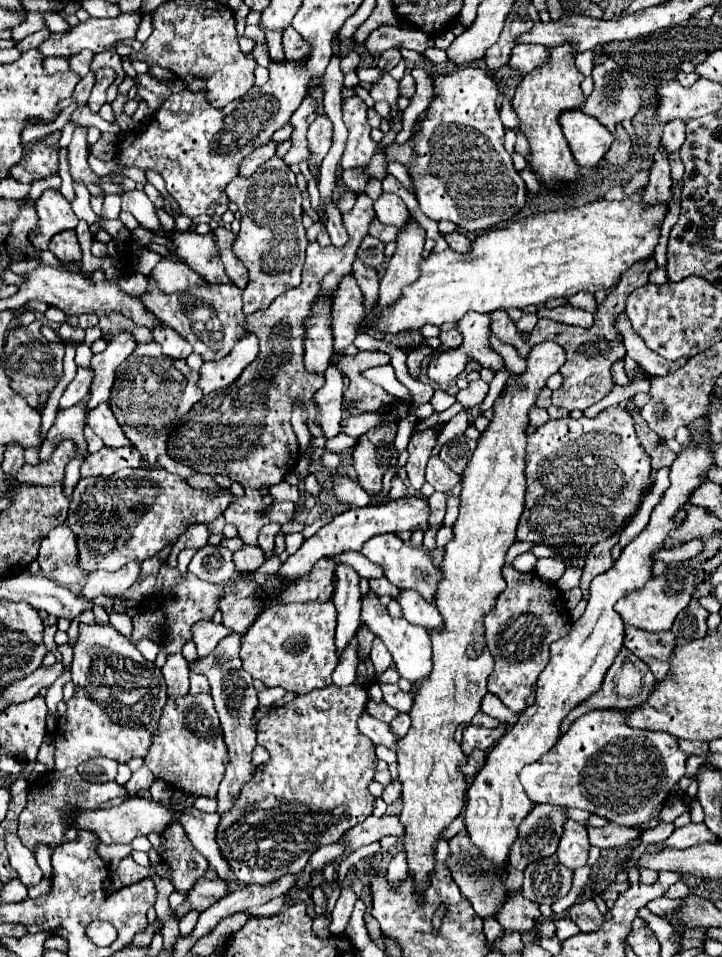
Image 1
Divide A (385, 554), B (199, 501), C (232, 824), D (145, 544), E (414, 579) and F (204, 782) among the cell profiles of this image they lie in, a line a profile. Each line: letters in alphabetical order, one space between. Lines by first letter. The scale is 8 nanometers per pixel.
A E
B D
C
F

